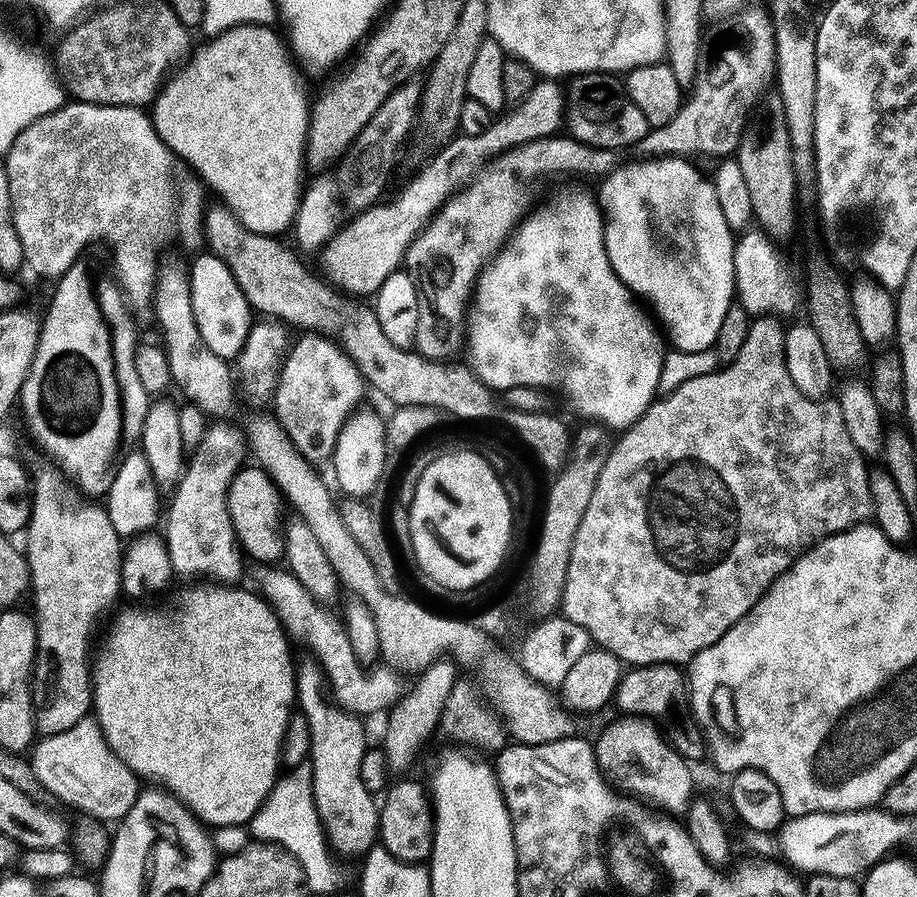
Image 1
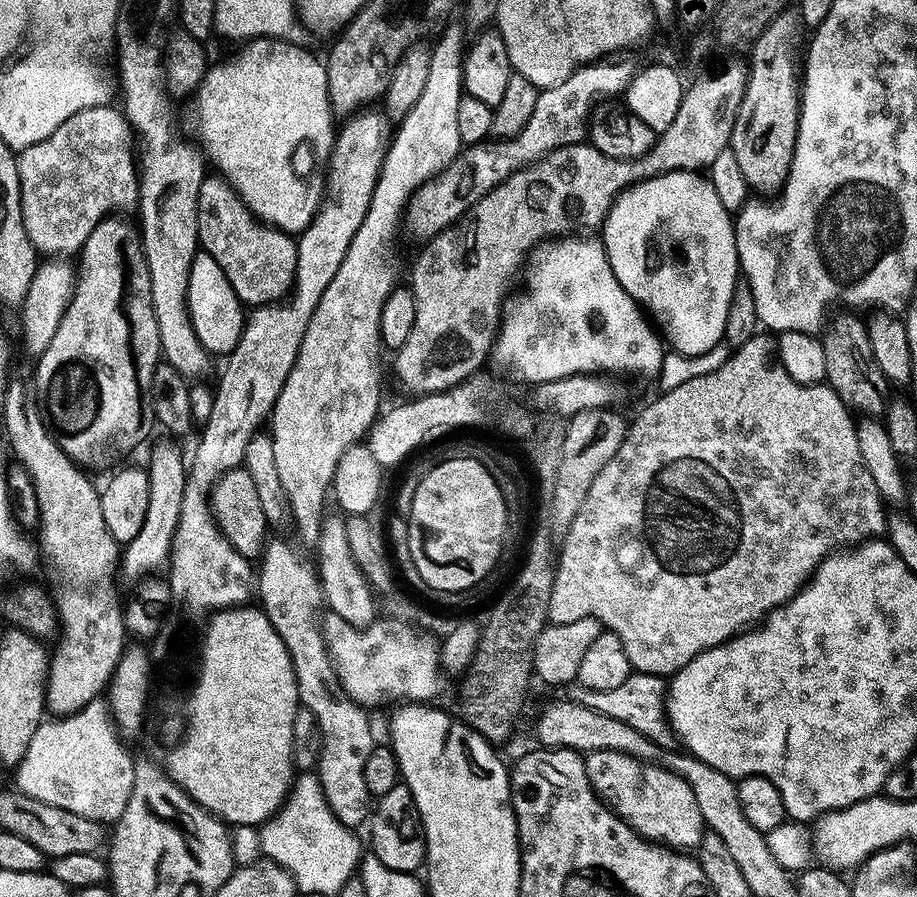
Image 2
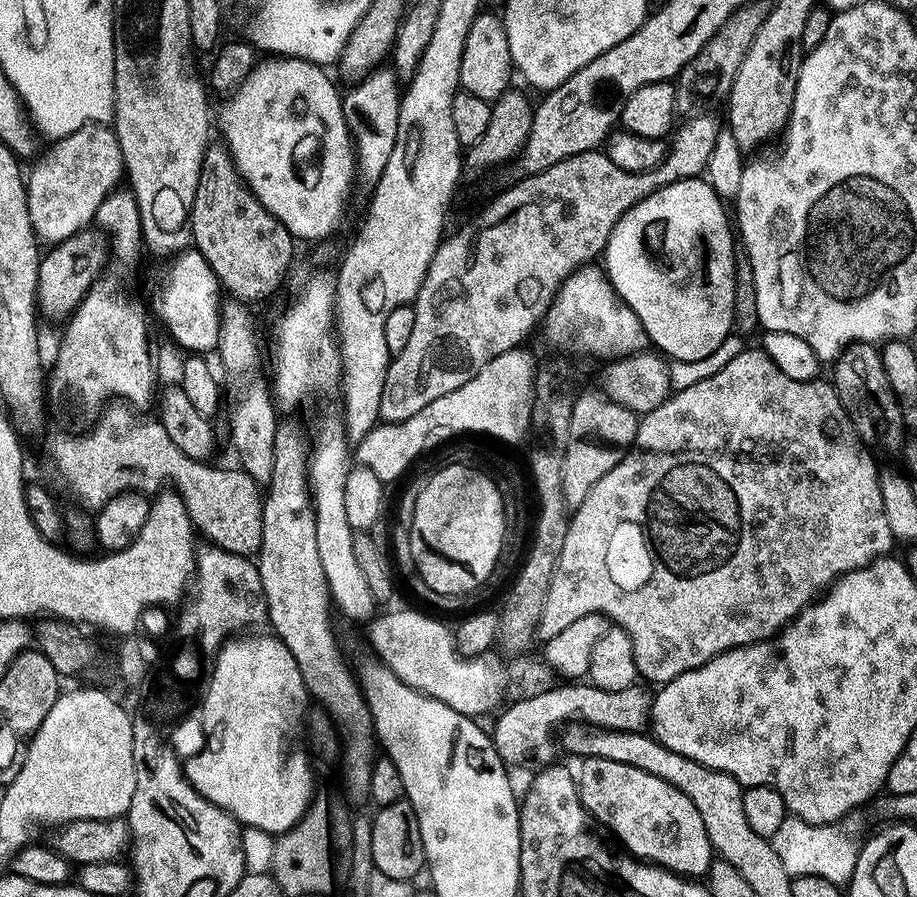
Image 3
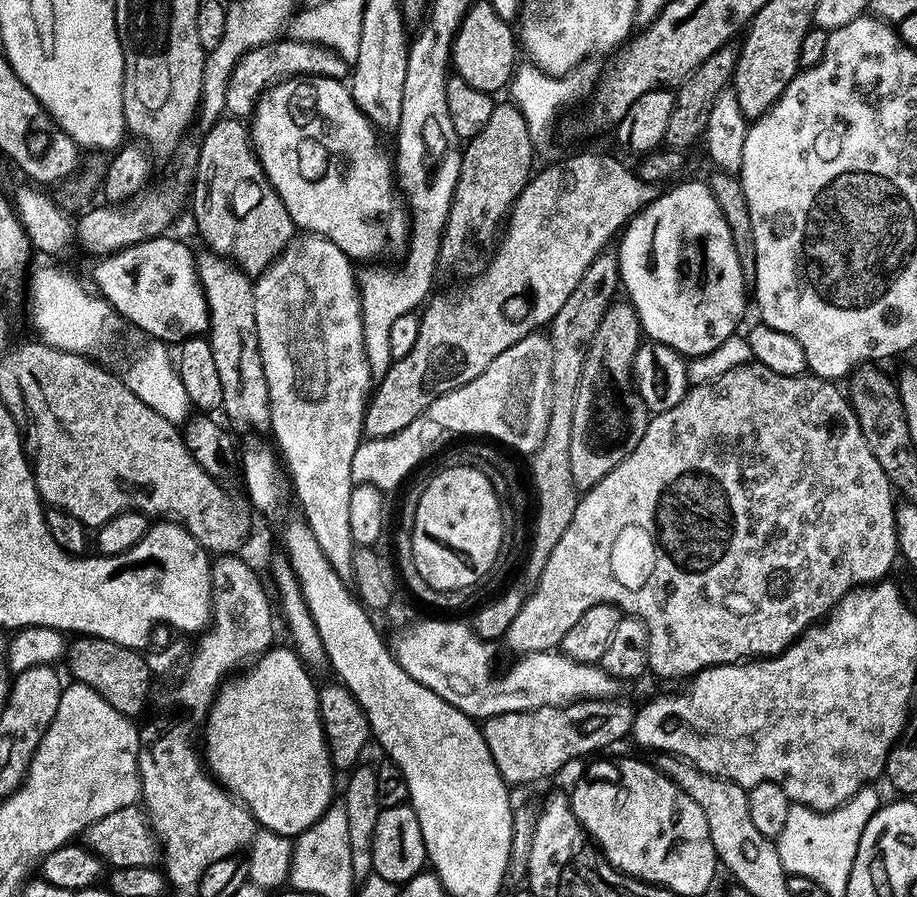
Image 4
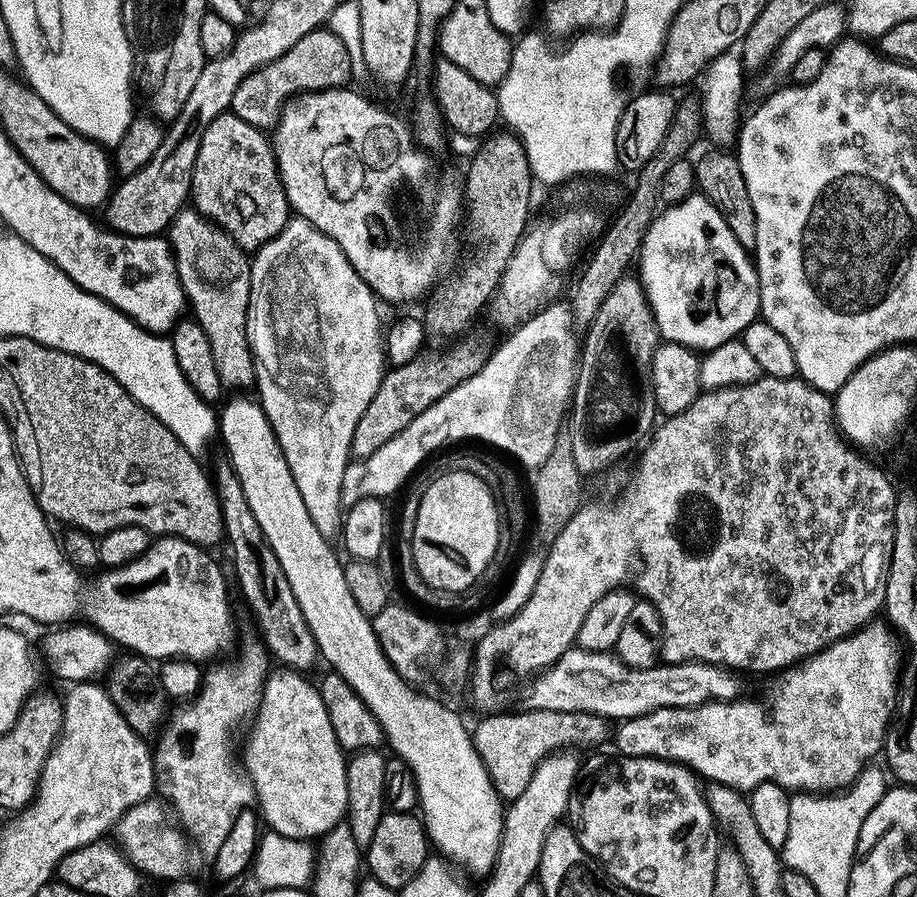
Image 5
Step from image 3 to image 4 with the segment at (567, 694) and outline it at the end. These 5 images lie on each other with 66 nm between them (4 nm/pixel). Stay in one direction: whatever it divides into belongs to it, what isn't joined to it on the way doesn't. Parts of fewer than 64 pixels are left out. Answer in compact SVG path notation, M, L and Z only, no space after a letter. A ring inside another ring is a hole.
M609 698L607 700L576 700L572 704L566 704L559 708L535 708L534 710L526 710L525 712L507 712L501 716L491 716L488 720L483 721L482 731L484 734L484 741L486 746L490 750L490 754L494 758L494 766L498 766L498 770L502 774L504 783L509 786L515 786L515 784L532 784L535 780L540 780L543 776L552 776L556 771L559 770L563 764L568 764L571 760L576 760L579 756L591 757L593 754L591 752L596 752L599 750L603 744L608 744L612 740L612 736L616 736L619 732L624 732L624 734L631 733L632 730L632 718L634 715L633 709L628 709L626 705L619 704L619 699Z

